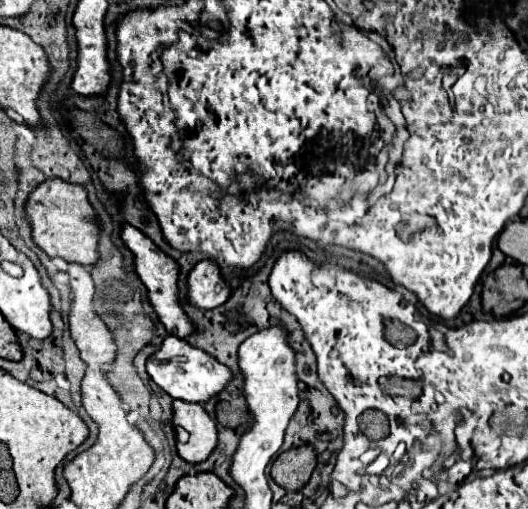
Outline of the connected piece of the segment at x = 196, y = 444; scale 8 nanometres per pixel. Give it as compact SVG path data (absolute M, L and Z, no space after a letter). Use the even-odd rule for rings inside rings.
M173 401L173 423L181 425L189 433L187 443L177 443L177 453L187 463L199 463L209 457L217 445L215 421L207 415L203 405Z

